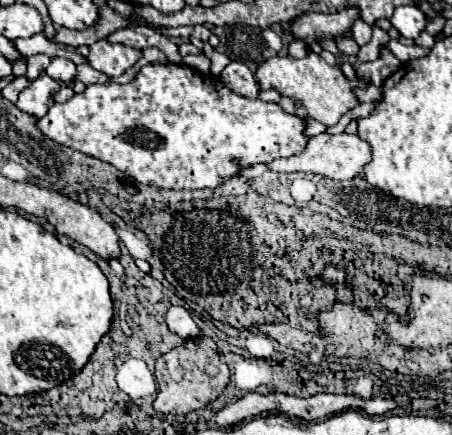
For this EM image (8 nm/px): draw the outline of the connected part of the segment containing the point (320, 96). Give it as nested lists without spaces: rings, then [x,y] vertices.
[[[308,52],[308,56],[302,60],[296,60],[292,56],[268,58],[258,66],[254,78],[256,78],[260,90],[274,88],[282,96],[294,98],[300,104],[300,108],[306,110],[306,116],[322,122],[324,126],[336,126],[338,120],[358,104],[358,100],[352,94],[352,86],[368,86],[368,82],[362,82],[358,78],[348,80],[338,66],[326,64],[314,52]]]

